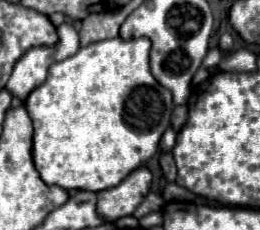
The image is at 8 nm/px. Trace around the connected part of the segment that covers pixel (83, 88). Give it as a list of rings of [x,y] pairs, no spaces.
[[[111,38],[79,48],[77,54],[55,62],[49,68],[47,80],[25,98],[25,108],[33,120],[31,156],[47,186],[101,192],[117,186],[129,172],[145,164],[159,150],[175,104],[171,92],[161,86],[149,70],[149,48],[151,42],[147,38]]]

